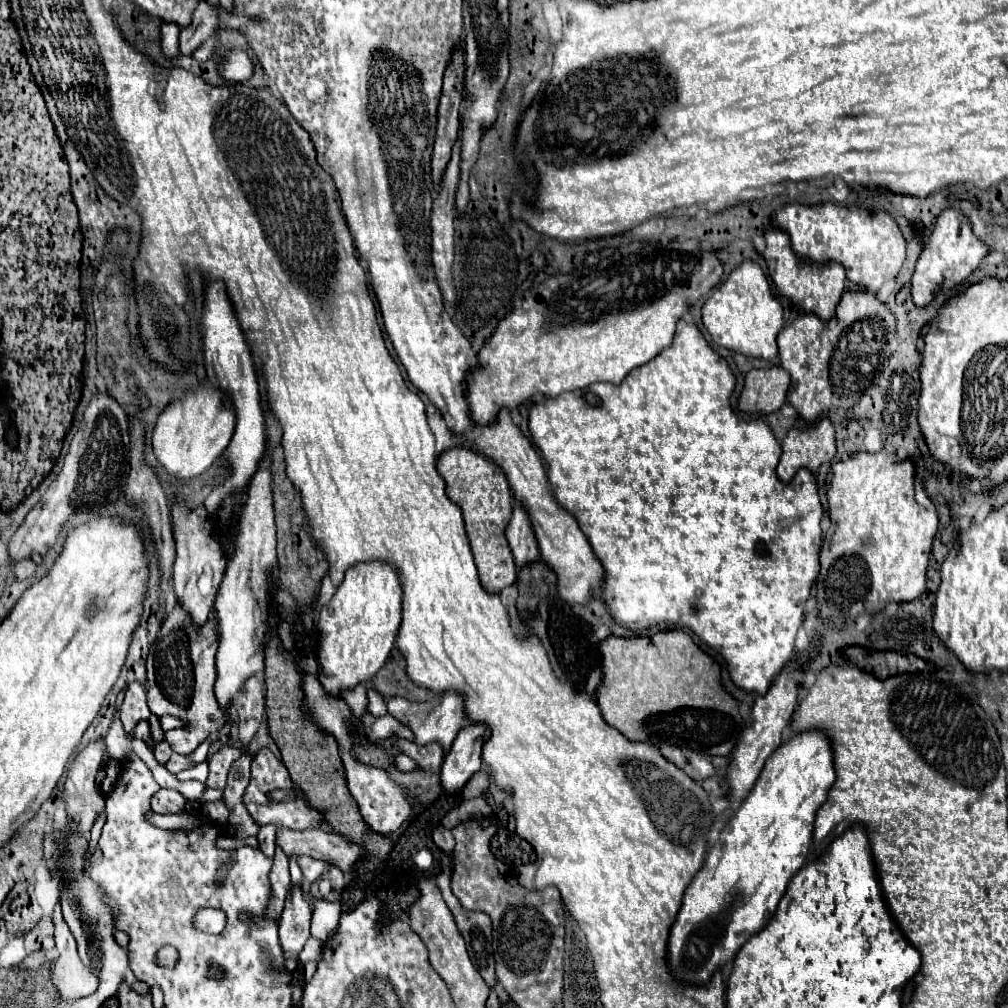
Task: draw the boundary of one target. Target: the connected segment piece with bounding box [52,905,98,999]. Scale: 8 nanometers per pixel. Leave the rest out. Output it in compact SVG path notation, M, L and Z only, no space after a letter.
M60 905L54 909L54 937L60 957L56 959L52 981L64 999L80 999L92 995L98 987L98 977L86 969L76 953L76 941L64 921Z

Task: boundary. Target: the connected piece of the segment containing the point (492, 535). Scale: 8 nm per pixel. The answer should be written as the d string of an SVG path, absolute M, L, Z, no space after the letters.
M452 447L438 457L438 473L446 481L446 495L454 501L464 515L466 533L470 539L472 555L478 567L478 577L488 593L500 593L516 581L516 569L504 531L512 519L512 491L498 465L466 447Z

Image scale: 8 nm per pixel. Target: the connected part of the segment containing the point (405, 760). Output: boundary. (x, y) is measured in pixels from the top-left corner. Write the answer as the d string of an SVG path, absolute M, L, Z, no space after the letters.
M396 753L396 755L392 757L392 763L394 763L394 765L396 765L396 769L398 769L398 771L402 771L402 773L410 773L410 771L414 771L414 769L416 769L416 763L414 763L410 757L402 755L402 753Z

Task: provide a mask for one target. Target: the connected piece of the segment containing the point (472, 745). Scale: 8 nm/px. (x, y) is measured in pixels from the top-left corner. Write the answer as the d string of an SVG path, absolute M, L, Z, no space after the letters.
M466 725L452 743L452 749L444 757L440 787L446 795L456 795L464 789L474 773L482 769L480 749L486 739L484 725Z

